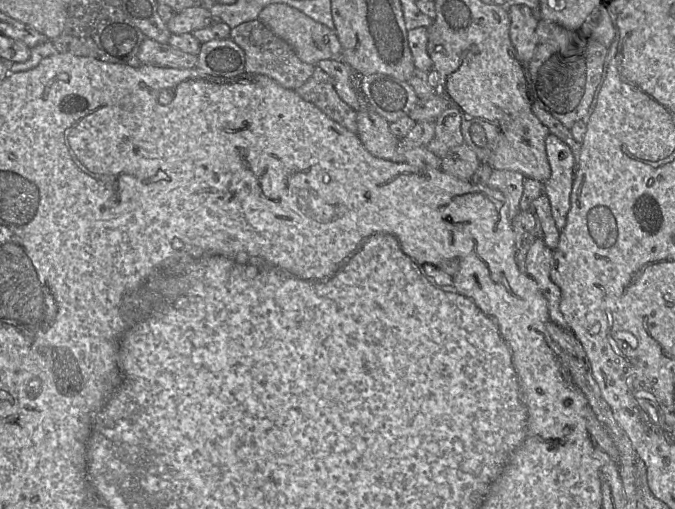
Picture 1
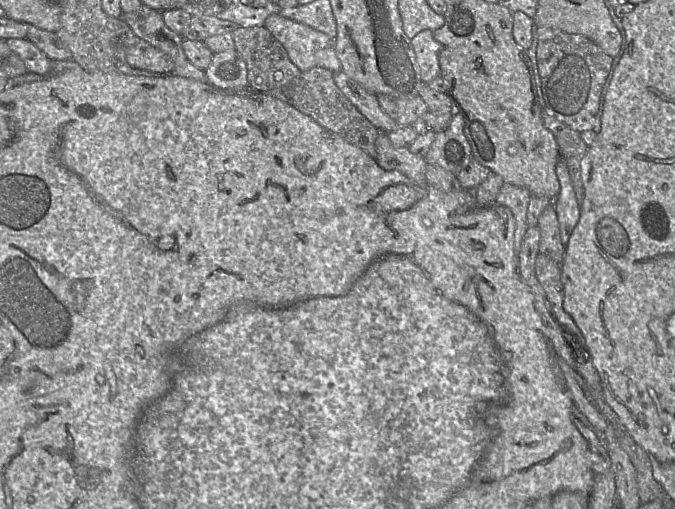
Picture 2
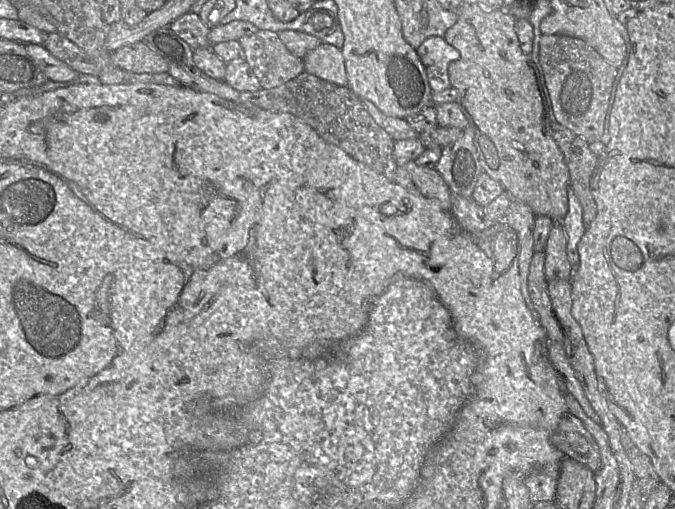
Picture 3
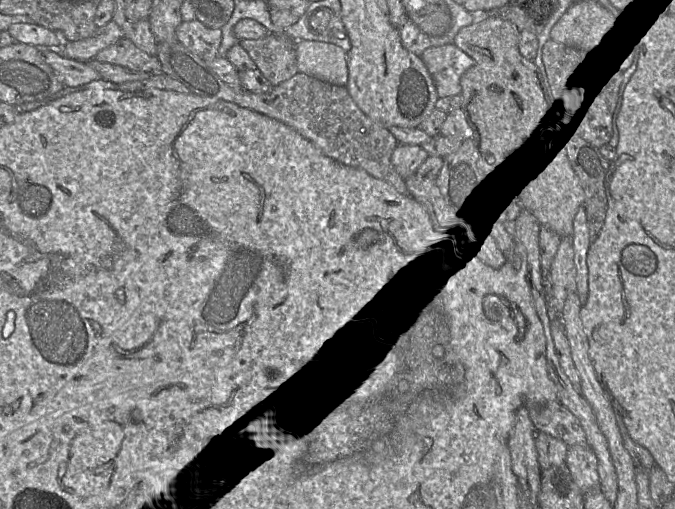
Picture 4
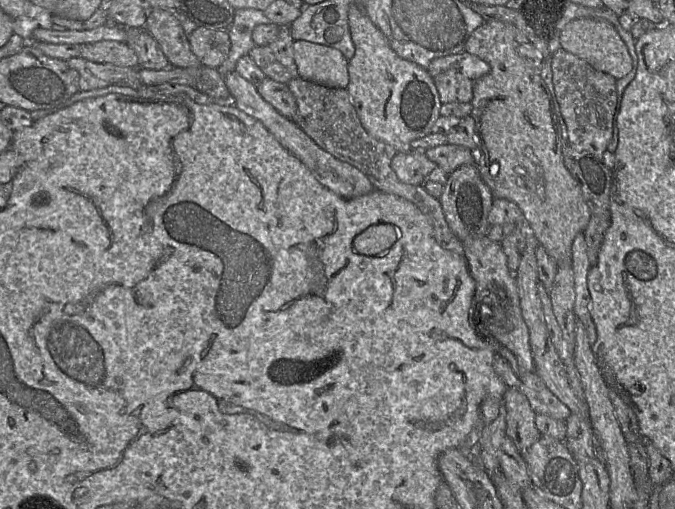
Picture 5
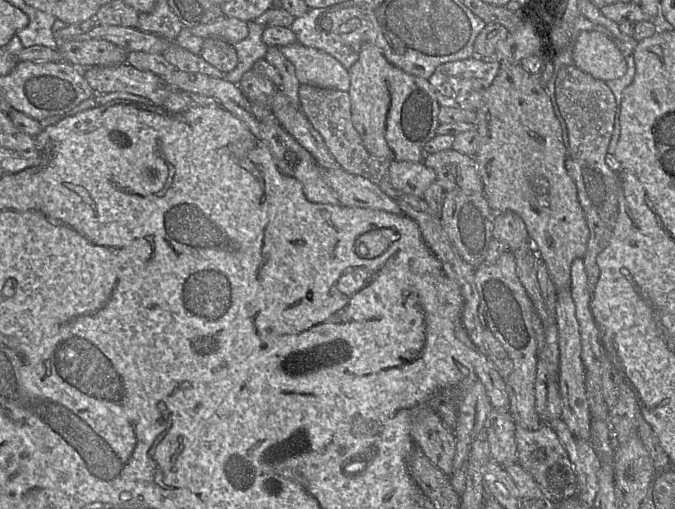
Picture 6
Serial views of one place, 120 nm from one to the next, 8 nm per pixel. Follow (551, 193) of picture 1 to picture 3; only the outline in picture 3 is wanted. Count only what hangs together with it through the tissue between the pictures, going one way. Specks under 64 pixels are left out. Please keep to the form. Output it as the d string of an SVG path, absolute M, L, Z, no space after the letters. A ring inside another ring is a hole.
M570 186L568 188L568 212L561 224L567 235L567 257L575 269L579 264L577 245L585 233L585 226L581 203Z

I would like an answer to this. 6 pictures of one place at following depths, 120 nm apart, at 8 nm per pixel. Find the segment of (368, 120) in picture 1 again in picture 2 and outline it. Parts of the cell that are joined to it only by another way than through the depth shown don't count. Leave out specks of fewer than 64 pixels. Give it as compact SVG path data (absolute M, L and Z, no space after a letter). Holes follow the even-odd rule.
M380 131L375 147L376 161L386 171L399 171L411 180L426 184L428 163L424 157L413 154L407 147L395 147L386 132Z

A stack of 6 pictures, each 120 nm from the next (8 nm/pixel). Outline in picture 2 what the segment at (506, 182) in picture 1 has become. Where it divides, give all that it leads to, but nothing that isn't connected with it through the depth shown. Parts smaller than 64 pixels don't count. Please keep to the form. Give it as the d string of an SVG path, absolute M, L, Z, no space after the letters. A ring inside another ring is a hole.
M504 182L496 198L496 203L508 207L514 216L517 261L522 240L529 227L527 209L531 196L527 189Z

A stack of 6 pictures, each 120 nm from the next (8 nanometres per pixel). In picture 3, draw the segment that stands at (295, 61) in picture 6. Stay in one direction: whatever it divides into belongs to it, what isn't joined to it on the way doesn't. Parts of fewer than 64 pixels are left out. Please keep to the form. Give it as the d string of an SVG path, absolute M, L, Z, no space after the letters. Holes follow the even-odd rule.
M321 43L303 58L304 71L339 86L347 86L347 74L341 50Z

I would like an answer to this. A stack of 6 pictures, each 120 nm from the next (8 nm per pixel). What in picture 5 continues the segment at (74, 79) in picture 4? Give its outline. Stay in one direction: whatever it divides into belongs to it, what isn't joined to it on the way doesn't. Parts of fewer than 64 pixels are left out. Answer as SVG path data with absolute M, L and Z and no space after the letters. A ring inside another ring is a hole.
M74 57L66 61L70 68L79 73L79 90L88 91L110 85L141 88L138 68L121 67L110 63L95 63L85 58Z

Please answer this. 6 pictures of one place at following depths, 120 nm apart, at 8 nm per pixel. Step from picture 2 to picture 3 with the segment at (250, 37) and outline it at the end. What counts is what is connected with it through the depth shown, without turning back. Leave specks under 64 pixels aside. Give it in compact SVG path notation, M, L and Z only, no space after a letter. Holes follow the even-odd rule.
M258 30L238 40L245 60L264 89L282 85L304 71L303 60L294 56L276 32Z

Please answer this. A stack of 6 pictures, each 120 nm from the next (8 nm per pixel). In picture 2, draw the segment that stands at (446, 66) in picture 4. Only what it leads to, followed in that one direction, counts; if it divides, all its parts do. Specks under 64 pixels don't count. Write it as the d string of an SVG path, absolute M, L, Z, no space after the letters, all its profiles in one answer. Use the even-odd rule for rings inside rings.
M423 30L411 39L423 83L440 76L439 52L443 46L433 37L433 31Z

